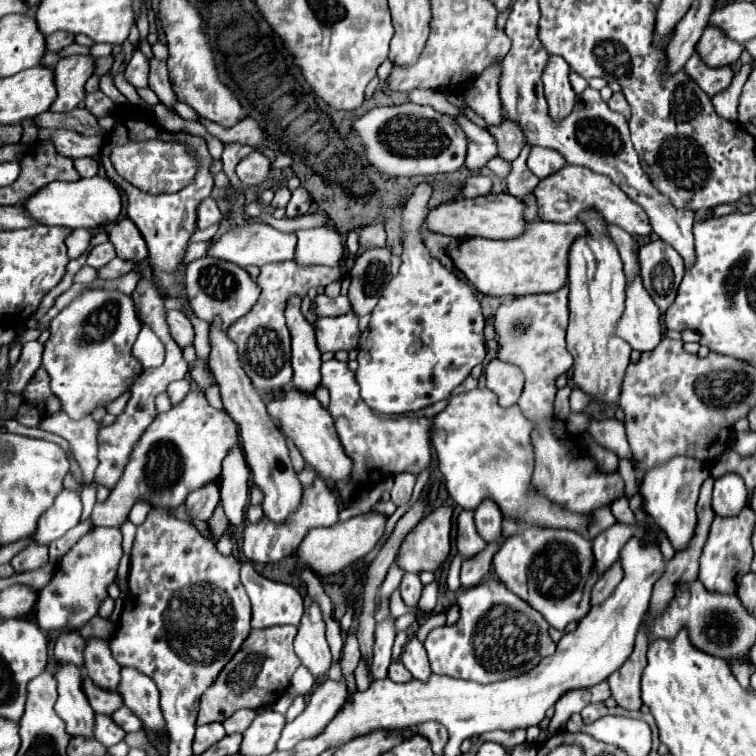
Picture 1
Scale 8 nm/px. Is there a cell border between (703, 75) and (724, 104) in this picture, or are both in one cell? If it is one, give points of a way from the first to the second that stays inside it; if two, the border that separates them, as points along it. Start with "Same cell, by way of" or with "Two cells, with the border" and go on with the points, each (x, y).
Two cells, with the border (711, 97), (717, 95), (718, 93), (721, 93), (724, 89), (728, 89), (735, 72)

